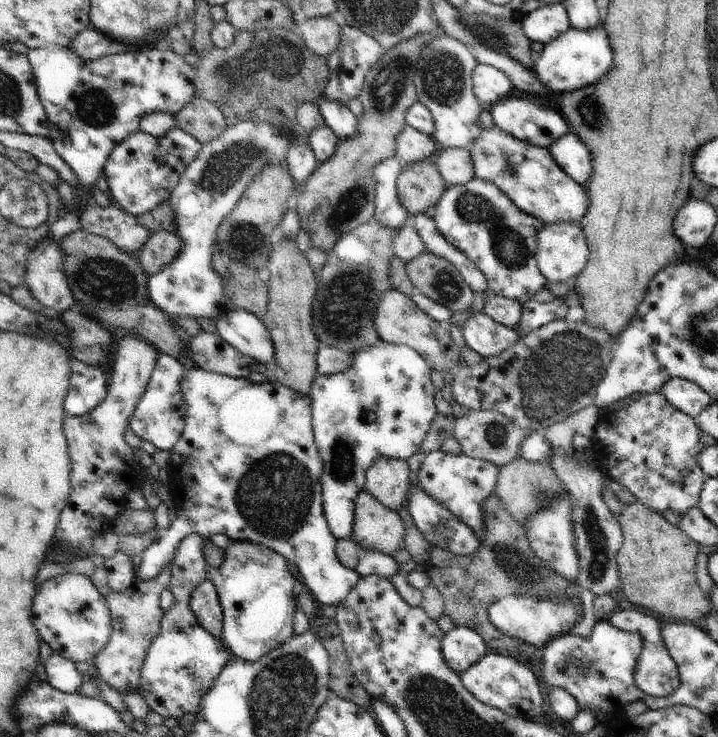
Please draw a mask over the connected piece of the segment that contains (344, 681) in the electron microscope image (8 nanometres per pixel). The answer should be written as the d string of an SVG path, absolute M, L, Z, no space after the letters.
M341 634L322 640L322 646L330 656L329 689L332 694L350 700L367 709L371 704L370 694L362 688L351 669L351 662L343 645Z

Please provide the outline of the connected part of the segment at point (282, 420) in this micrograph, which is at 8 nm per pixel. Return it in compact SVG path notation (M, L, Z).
M192 367L182 378L182 396L186 405L185 427L172 447L167 472L169 497L178 516L163 537L144 552L142 562L135 569L136 580L152 580L160 574L166 562L174 560L180 542L188 534L196 533L206 540L224 534L234 540L246 540L272 548L286 560L296 563L302 583L324 606L338 606L350 594L362 577L338 562L335 553L337 538L330 532L324 516L320 477L323 462L314 440L312 400L309 394L294 392L278 381L252 383L242 377Z

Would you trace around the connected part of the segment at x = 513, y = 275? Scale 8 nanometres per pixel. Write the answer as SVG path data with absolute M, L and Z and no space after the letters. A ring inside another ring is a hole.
M475 176L464 185L447 187L431 215L446 242L477 264L494 294L524 304L545 287L547 278L535 259L537 234L545 224L520 210L494 182Z

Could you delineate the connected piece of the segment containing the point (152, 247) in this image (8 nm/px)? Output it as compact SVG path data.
M166 231L152 233L150 240L140 250L140 254L136 255L136 259L151 276L162 272L170 262L174 262L180 254L180 248L182 248L182 240L178 234Z

